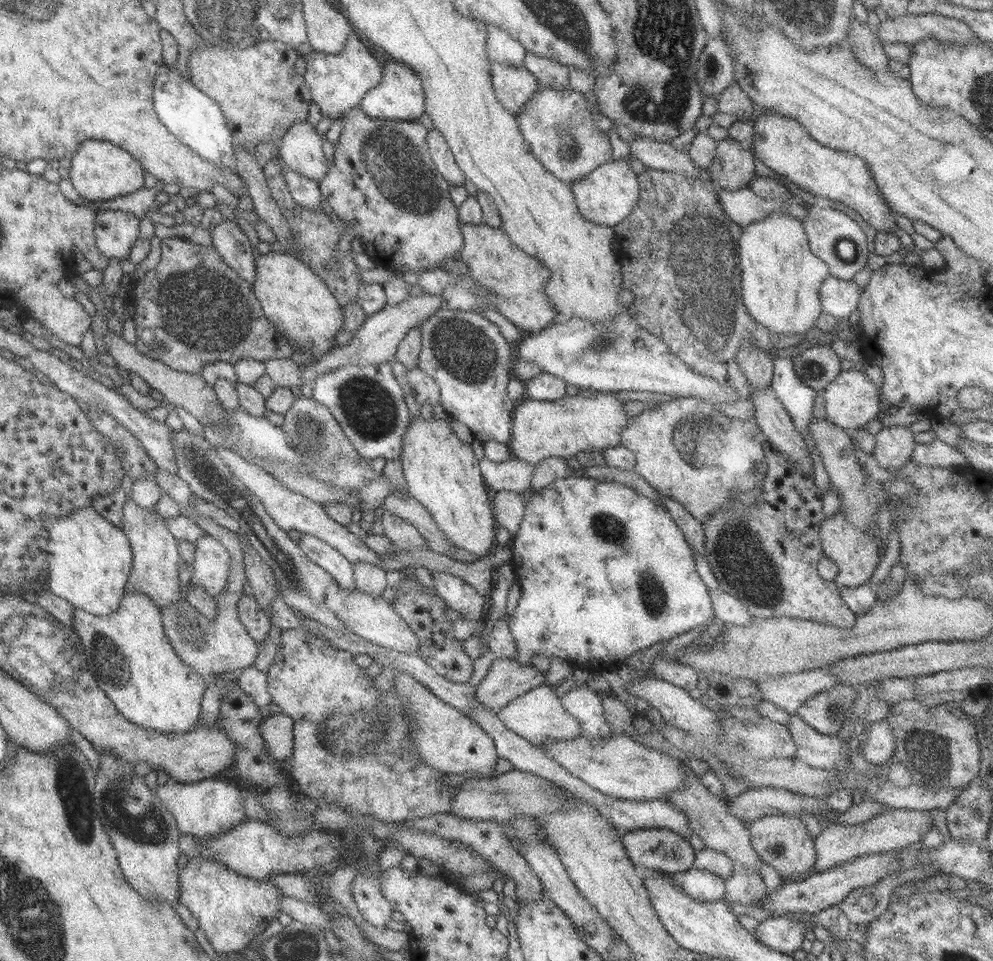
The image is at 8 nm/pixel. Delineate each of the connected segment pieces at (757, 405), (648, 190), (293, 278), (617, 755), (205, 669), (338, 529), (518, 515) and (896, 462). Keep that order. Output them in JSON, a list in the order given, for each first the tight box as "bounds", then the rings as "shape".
[{"bounds":[748,386,814,478],"shape":[[[771,386],[748,389],[751,389],[748,399],[754,405],[757,426],[766,440],[784,453],[790,462],[796,463],[796,470],[812,474],[814,478],[814,462],[806,441],[797,431],[784,405],[778,400],[775,390]]]},{"bounds":[613,167,775,385],"shape":[[[646,167],[646,171],[638,175],[636,179],[640,186],[640,198],[636,206],[632,209],[632,212],[620,224],[613,227],[616,239],[620,243],[620,247],[617,250],[621,271],[623,272],[623,288],[630,290],[635,296],[632,304],[627,307],[627,311],[644,330],[651,332],[661,341],[664,341],[669,346],[670,352],[678,358],[681,358],[681,361],[685,365],[688,365],[689,369],[715,378],[715,381],[719,383],[728,385],[726,367],[730,360],[734,360],[736,353],[739,351],[739,346],[744,339],[754,343],[763,350],[775,348],[770,339],[771,332],[752,318],[752,315],[743,303],[738,244],[743,227],[726,216],[717,197],[716,192],[718,188],[710,180],[688,178],[683,174],[676,174],[675,172],[666,170],[654,170],[654,168],[650,167]]]},{"bounds":[253,251,343,368],"shape":[[[276,251],[258,255],[253,291],[263,313],[274,326],[284,333],[293,346],[291,359],[302,368],[324,357],[332,345],[335,334],[343,325],[343,308],[326,283],[295,256]]]},{"bounds":[542,734,685,800],"shape":[[[626,734],[611,737],[602,742],[582,736],[572,740],[556,740],[542,744],[542,749],[562,768],[592,788],[624,800],[662,799],[685,783],[682,757],[674,758],[666,752],[644,747],[637,738]]]},{"bounds":[156,468,258,681],"shape":[[[158,468],[156,472],[158,477],[157,484],[163,493],[172,497],[189,516],[192,521],[200,527],[206,535],[216,538],[227,551],[231,554],[231,569],[229,572],[224,594],[215,598],[216,616],[215,619],[209,619],[191,606],[189,603],[180,602],[175,608],[164,608],[162,612],[162,622],[165,635],[168,637],[172,648],[182,659],[184,664],[190,666],[200,676],[207,681],[213,674],[225,674],[227,672],[239,673],[241,670],[254,665],[256,655],[258,654],[258,643],[248,634],[246,627],[241,623],[238,614],[238,603],[244,594],[244,584],[246,584],[245,570],[242,562],[242,543],[238,535],[226,528],[216,524],[212,517],[200,515],[196,508],[192,506],[192,492],[188,482],[180,479],[178,476],[170,476],[170,472]]]},{"bounds":[210,444,381,566],"shape":[[[210,444],[210,446],[219,454],[218,458],[226,463],[226,466],[230,468],[230,472],[236,476],[236,479],[242,481],[242,484],[262,502],[267,514],[273,518],[272,520],[274,520],[278,526],[280,526],[280,530],[286,532],[297,530],[303,534],[316,536],[316,538],[320,538],[320,540],[336,549],[351,563],[364,561],[381,566],[381,556],[379,556],[377,552],[367,548],[365,542],[359,540],[346,526],[332,520],[332,518],[326,514],[322,504],[312,502],[312,500],[304,498],[302,494],[292,492],[290,488],[282,484],[282,481],[277,480],[262,467],[256,463],[246,461],[244,457],[240,457],[235,449],[217,446],[217,444]]]},{"bounds":[492,490,526,536],"shape":[[[514,490],[496,493],[492,498],[493,512],[497,526],[510,531],[514,536],[520,530],[520,522],[523,522],[526,504],[520,493]]]},{"bounds":[874,425,916,470],"shape":[[[894,425],[884,427],[876,437],[874,458],[883,469],[900,470],[911,461],[916,446],[915,433],[908,427]]]}]

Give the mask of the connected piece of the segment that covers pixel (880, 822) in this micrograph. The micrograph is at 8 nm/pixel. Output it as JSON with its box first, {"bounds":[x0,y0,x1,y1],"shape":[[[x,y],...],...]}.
{"bounds":[811,807,933,872],"shape":[[[887,807],[882,814],[852,826],[827,824],[818,837],[814,839],[816,862],[811,868],[811,872],[822,872],[868,854],[897,852],[900,849],[909,848],[911,844],[921,841],[930,832],[933,824],[930,811],[891,809],[890,807]]]}

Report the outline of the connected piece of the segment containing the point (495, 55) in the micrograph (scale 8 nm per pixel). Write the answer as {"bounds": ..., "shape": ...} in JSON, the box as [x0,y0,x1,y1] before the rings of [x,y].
{"bounds":[486,26,527,68],"shape":[[[486,26],[486,28],[488,28],[486,55],[490,60],[508,65],[510,68],[524,67],[524,56],[527,51],[519,40],[496,26]]]}

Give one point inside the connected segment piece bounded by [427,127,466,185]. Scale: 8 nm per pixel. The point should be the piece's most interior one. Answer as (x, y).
(441, 154)

